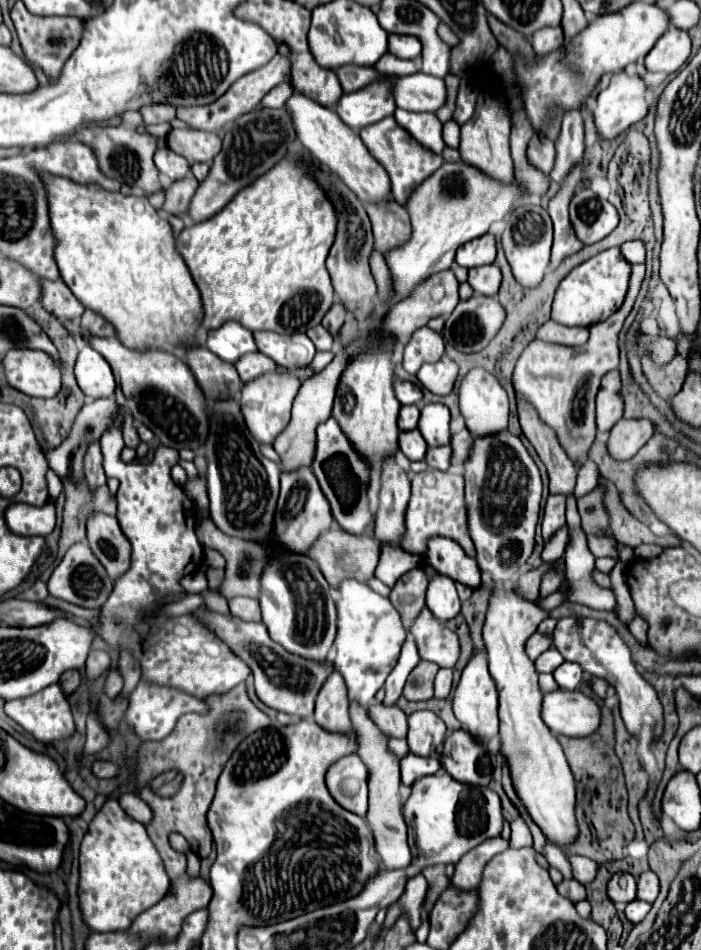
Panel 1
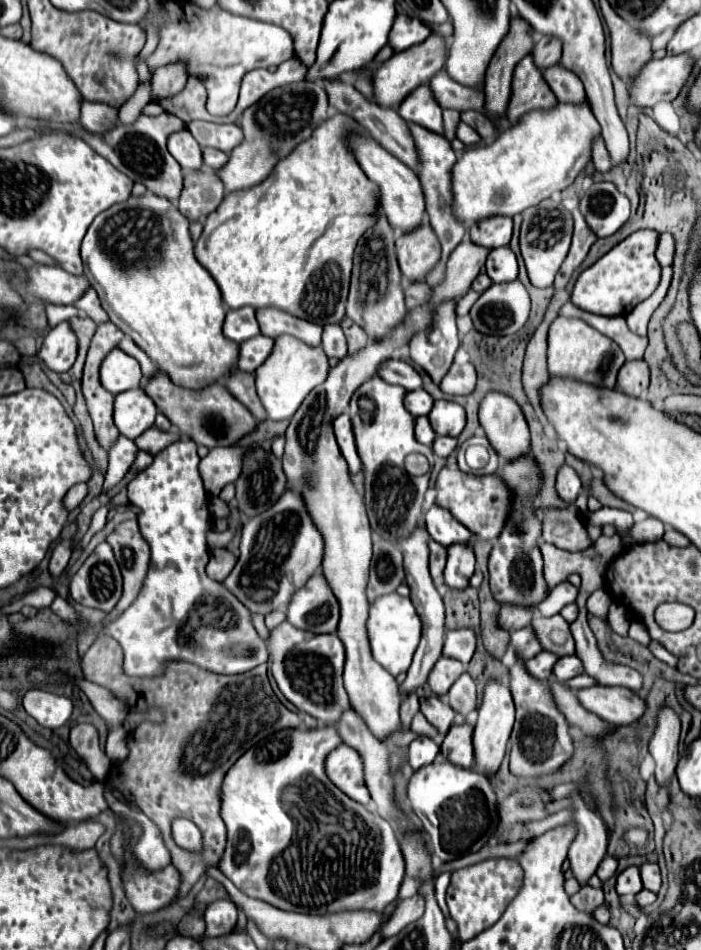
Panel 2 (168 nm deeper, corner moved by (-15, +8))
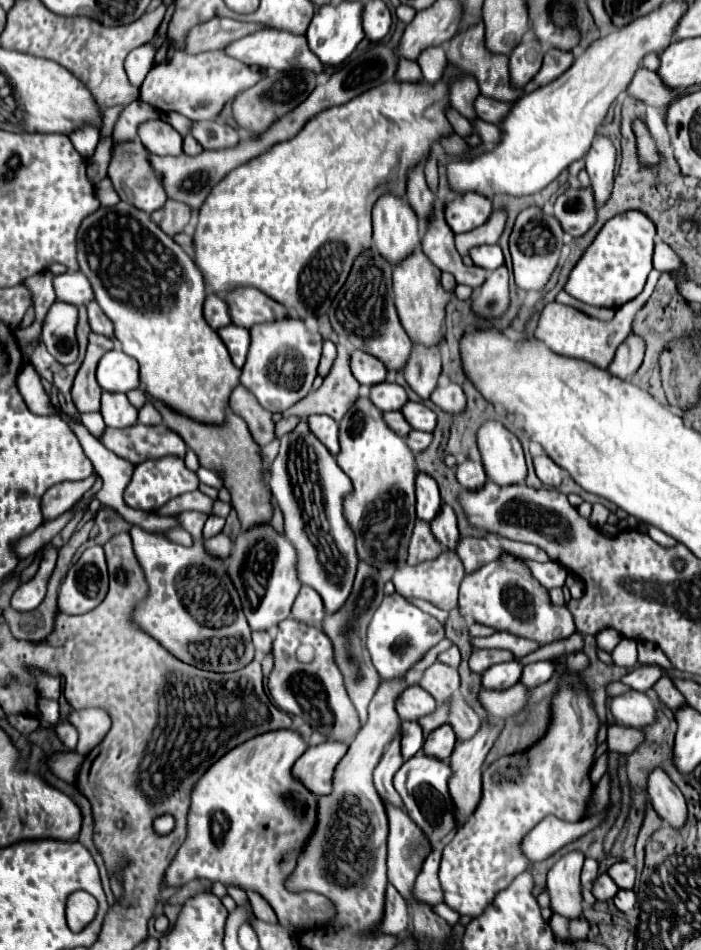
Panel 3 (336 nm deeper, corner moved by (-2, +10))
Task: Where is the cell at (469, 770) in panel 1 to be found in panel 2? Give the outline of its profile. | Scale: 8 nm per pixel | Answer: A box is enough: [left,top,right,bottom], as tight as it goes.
[441,723,473,767]

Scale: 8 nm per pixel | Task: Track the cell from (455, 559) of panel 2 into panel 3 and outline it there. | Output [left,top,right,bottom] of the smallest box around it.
[430,505,460,551]

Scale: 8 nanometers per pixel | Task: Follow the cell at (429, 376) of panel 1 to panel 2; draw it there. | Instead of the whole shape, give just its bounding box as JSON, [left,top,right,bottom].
[439,347,477,395]

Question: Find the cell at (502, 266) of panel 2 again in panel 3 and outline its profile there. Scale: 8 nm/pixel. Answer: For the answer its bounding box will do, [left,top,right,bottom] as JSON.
[470,245,504,271]

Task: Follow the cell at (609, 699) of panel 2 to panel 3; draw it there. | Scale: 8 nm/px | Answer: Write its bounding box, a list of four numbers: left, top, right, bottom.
[610,691,656,729]

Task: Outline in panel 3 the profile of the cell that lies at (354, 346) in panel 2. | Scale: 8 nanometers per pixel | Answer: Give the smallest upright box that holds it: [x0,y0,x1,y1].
[282,343,360,421]

